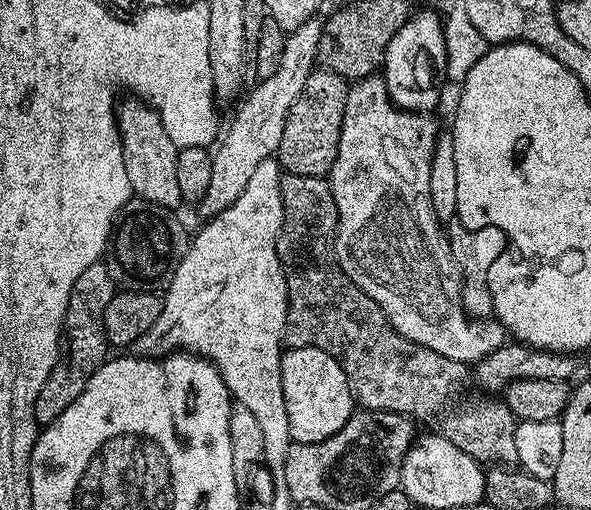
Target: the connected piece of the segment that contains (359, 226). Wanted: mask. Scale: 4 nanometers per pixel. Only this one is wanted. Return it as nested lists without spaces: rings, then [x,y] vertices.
[[[375,73],[366,79],[359,79],[350,87],[348,101],[344,105],[344,121],[340,129],[340,145],[336,153],[336,161],[332,165],[328,182],[330,192],[336,201],[338,210],[338,229],[334,233],[334,256],[338,258],[338,264],[342,266],[342,272],[376,305],[380,305],[382,312],[386,314],[386,319],[395,327],[405,339],[411,339],[413,343],[424,345],[444,357],[448,357],[457,363],[473,365],[479,359],[488,357],[494,351],[504,346],[508,339],[508,332],[501,323],[497,321],[471,321],[466,312],[462,310],[461,302],[457,298],[450,296],[450,291],[446,288],[446,279],[442,276],[442,271],[438,268],[438,262],[448,255],[448,239],[444,234],[443,224],[436,217],[432,209],[430,200],[430,174],[432,173],[432,153],[434,146],[440,134],[440,128],[430,120],[431,116],[426,113],[415,113],[412,111],[403,111],[392,105],[390,95],[386,91],[386,80],[381,74]]]

